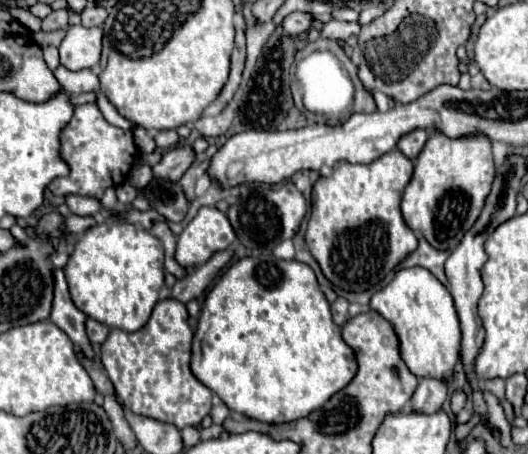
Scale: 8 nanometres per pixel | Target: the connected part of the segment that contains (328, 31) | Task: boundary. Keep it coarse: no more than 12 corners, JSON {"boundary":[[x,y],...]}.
{"boundary":[[333,19],[323,25],[321,37],[345,41],[361,25]]}

